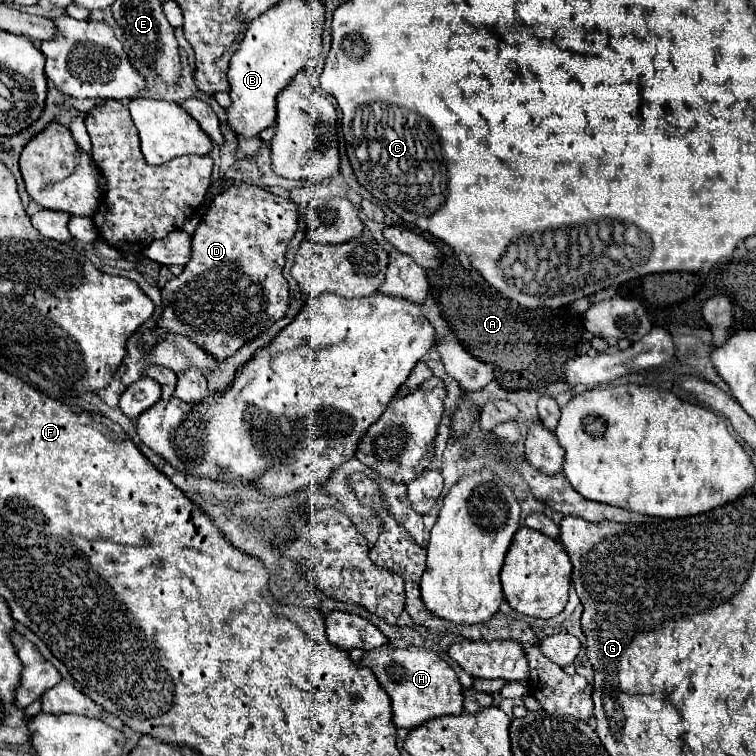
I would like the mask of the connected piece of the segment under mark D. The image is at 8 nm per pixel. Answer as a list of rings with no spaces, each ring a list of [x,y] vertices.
[[[234,183],[231,188],[215,196],[193,234],[189,264],[183,268],[181,276],[169,280],[161,290],[165,308],[157,328],[161,332],[185,334],[217,360],[225,360],[245,342],[253,340],[263,328],[269,328],[275,320],[283,318],[289,304],[289,292],[281,270],[285,266],[287,246],[297,232],[297,210],[299,206],[295,202],[275,196],[257,184]]]

